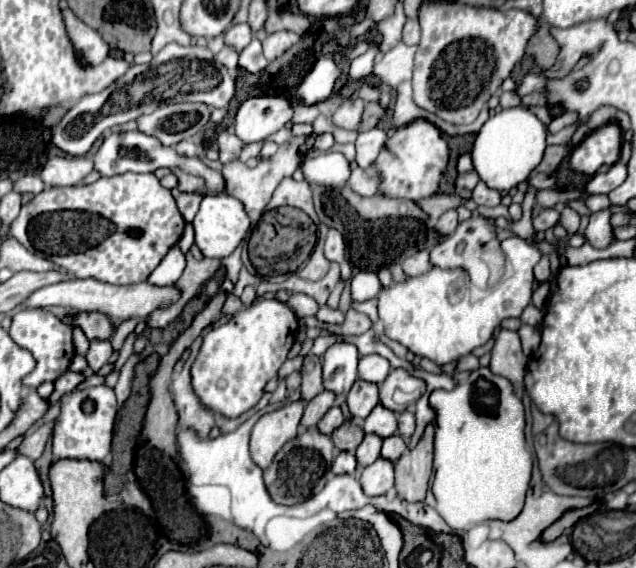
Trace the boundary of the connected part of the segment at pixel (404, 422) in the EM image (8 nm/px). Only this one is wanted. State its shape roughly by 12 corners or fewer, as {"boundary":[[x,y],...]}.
{"boundary":[[410,410],[398,416],[398,434],[410,440],[414,414]]}

